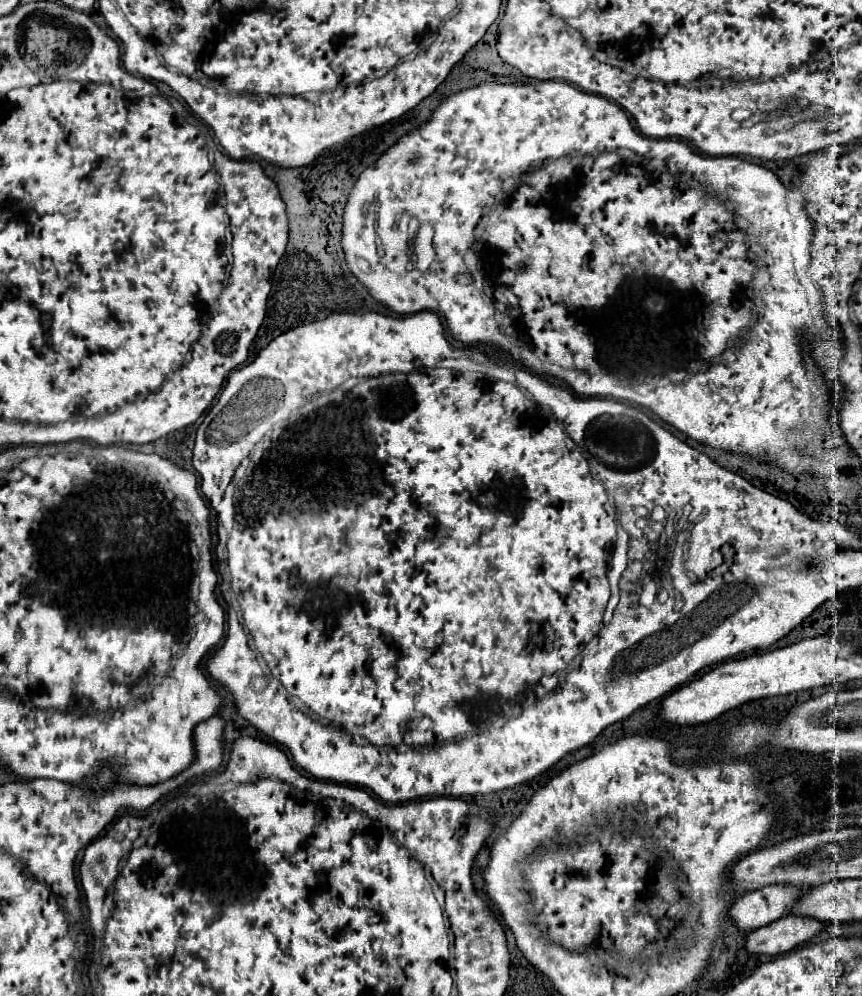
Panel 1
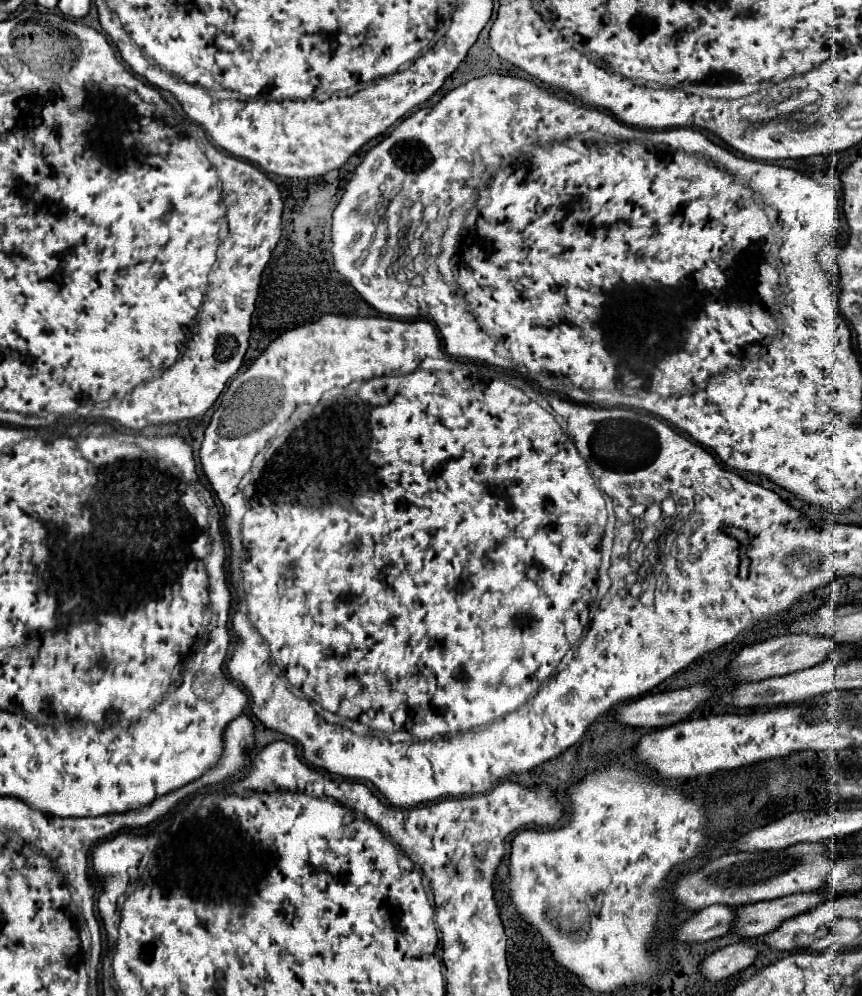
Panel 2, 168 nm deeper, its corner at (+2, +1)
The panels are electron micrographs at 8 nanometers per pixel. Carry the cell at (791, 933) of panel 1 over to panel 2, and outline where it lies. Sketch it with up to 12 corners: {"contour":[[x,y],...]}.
{"contour":[[750,940],[734,942],[700,964],[708,980],[724,980],[758,958]]}

